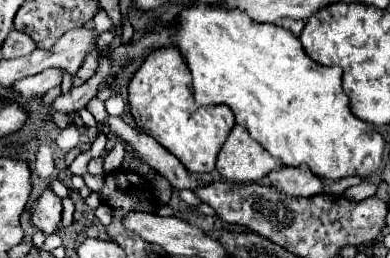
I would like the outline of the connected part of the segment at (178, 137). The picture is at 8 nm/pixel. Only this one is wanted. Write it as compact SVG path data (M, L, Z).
M177 47L153 51L129 83L129 107L137 125L173 153L187 171L211 173L219 149L235 125L235 115L227 105L197 107L191 91L191 71Z

